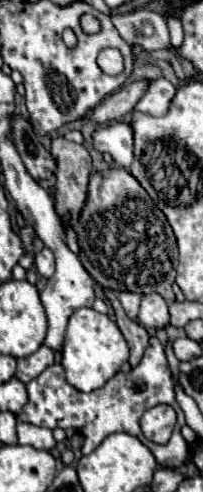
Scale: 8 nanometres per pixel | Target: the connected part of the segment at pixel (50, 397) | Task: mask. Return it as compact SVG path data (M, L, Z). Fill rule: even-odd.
M153 336L149 338L149 346L141 358L141 362L131 368L129 372L117 372L103 388L97 388L89 394L75 390L63 374L63 366L54 363L47 370L43 370L33 382L27 384L27 394L29 394L29 402L25 404L25 408L21 410L21 414L17 416L21 422L29 422L35 426L45 426L45 428L73 428L77 432L81 432L85 436L85 444L81 448L83 454L91 454L109 434L113 432L129 432L133 436L137 436L157 458L161 468L181 468L185 464L187 458L187 442L181 436L181 426L185 424L183 418L183 410L179 406L179 402L175 400L175 390L173 390L173 374L169 370L165 352L161 342ZM159 404L167 404L177 412L177 424L173 428L173 434L169 438L167 444L155 444L151 440L147 440L141 432L139 420L143 416L145 410L155 408Z

